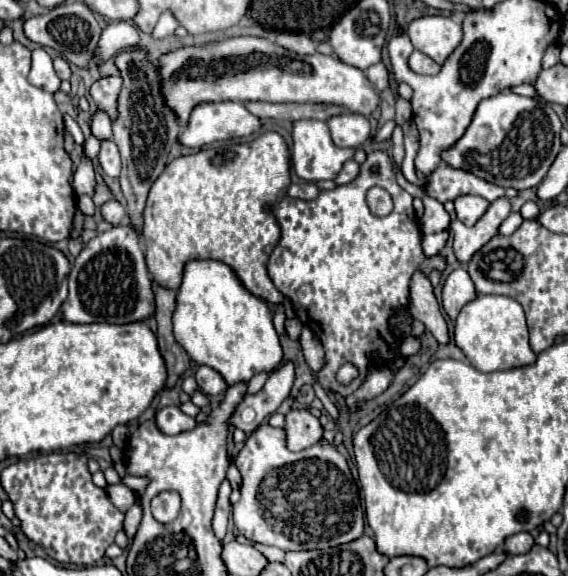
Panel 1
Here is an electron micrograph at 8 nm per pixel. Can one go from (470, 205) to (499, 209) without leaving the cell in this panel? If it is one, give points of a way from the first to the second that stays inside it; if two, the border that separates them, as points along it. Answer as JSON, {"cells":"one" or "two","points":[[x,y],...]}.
{"cells":"two","points":[[457,219],[460,220],[460,222],[463,222],[466,226],[472,227],[486,213],[486,210],[488,210],[491,203]]}

